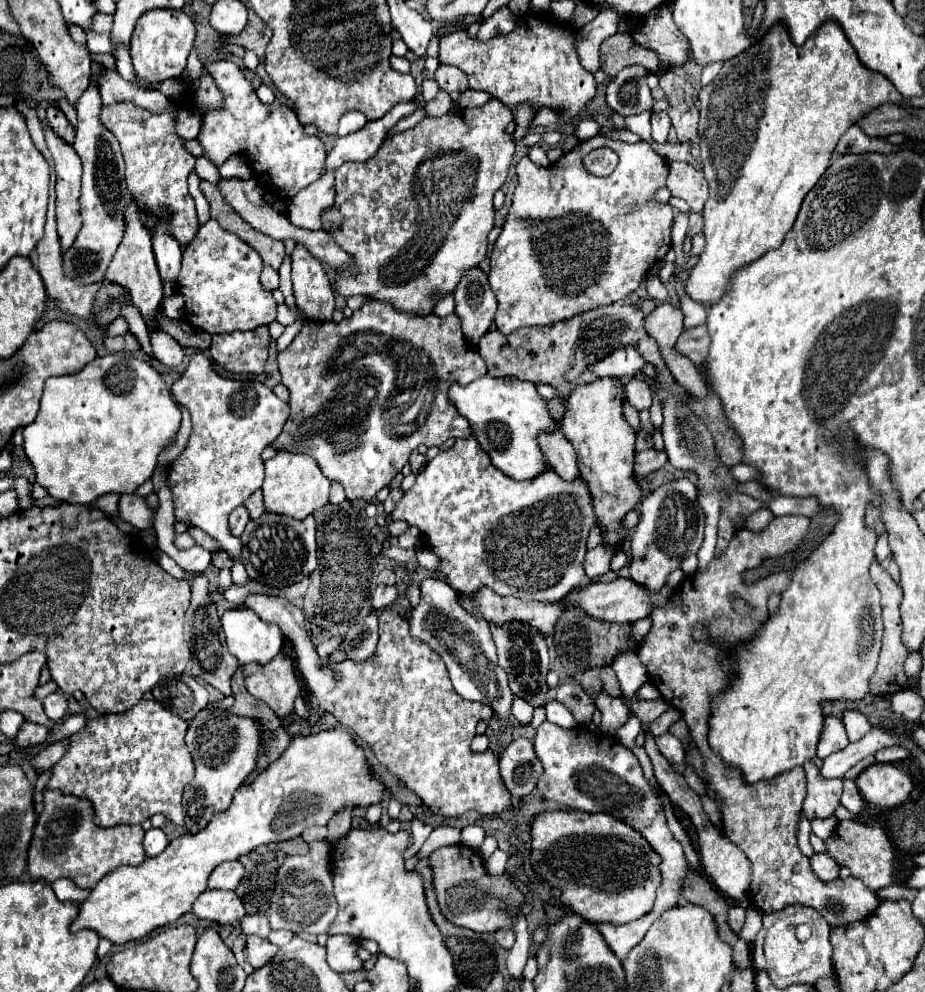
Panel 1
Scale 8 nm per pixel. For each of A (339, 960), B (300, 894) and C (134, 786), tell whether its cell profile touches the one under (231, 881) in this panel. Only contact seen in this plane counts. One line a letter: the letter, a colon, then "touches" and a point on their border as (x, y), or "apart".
A: apart
B: apart
C: apart

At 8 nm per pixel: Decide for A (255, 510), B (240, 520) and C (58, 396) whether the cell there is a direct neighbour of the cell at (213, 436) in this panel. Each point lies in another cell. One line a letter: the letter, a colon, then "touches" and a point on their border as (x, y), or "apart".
A: touches (250, 495)
B: touches (228, 522)
C: touches (172, 396)

